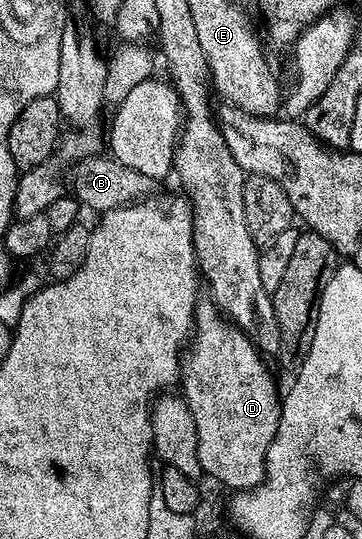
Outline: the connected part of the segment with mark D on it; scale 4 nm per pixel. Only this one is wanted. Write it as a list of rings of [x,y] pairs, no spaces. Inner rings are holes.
[[[196,302],[195,305],[193,334],[181,367],[181,395],[187,401],[193,425],[197,425],[197,457],[201,461],[203,475],[212,475],[217,482],[224,483],[227,487],[235,487],[231,489],[236,492],[249,491],[263,482],[269,445],[279,424],[281,391],[275,388],[275,379],[267,368],[268,360],[250,337],[228,322],[214,302],[203,302]]]

